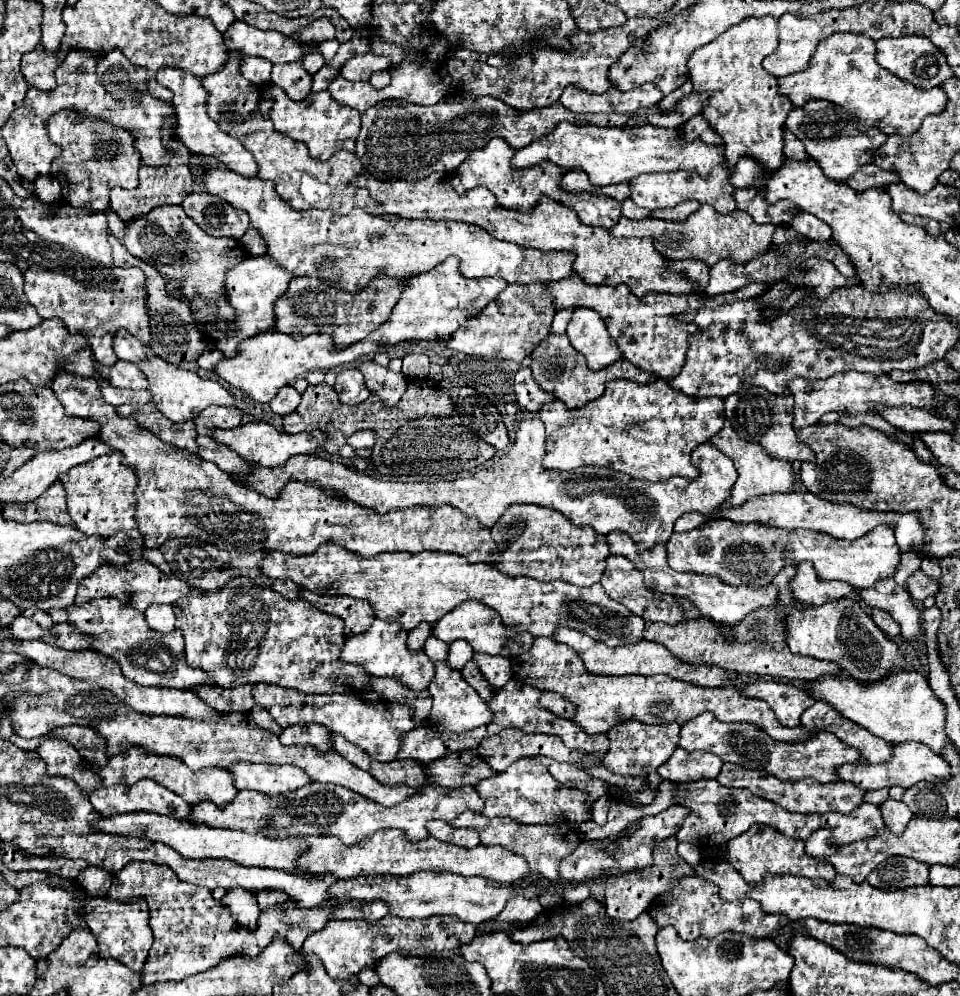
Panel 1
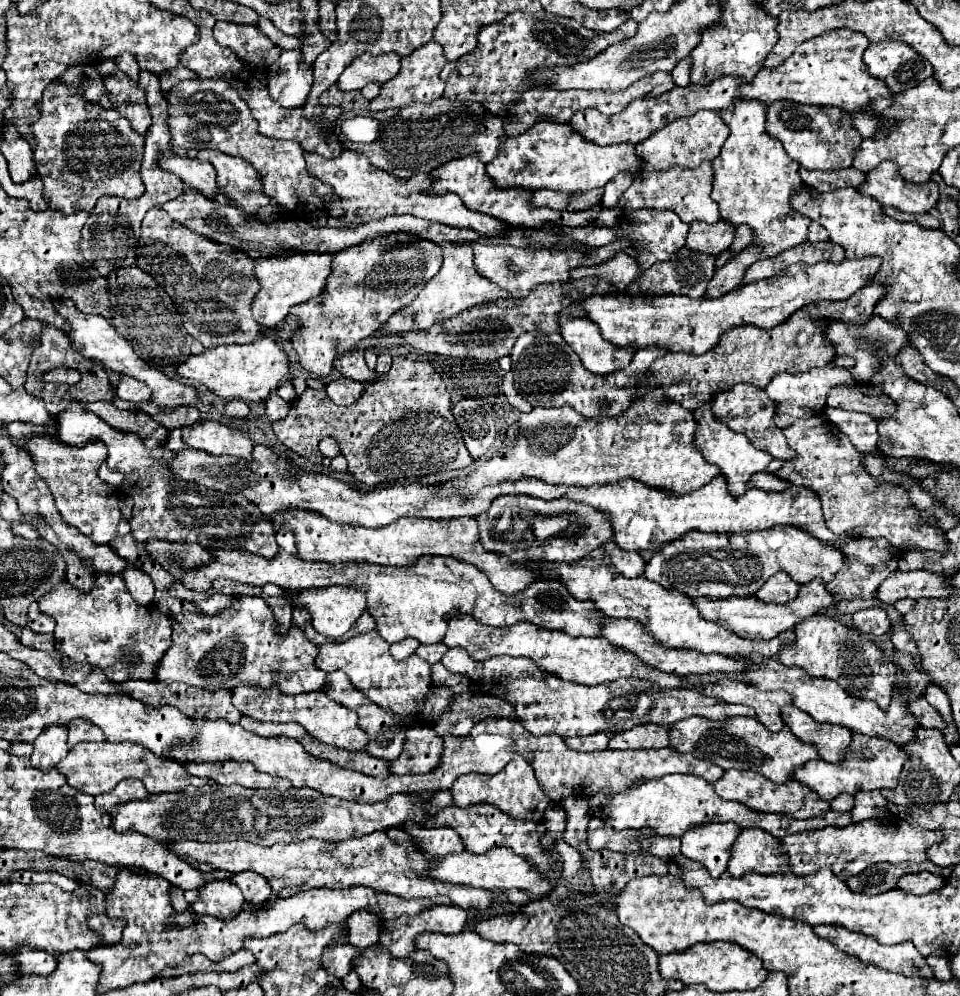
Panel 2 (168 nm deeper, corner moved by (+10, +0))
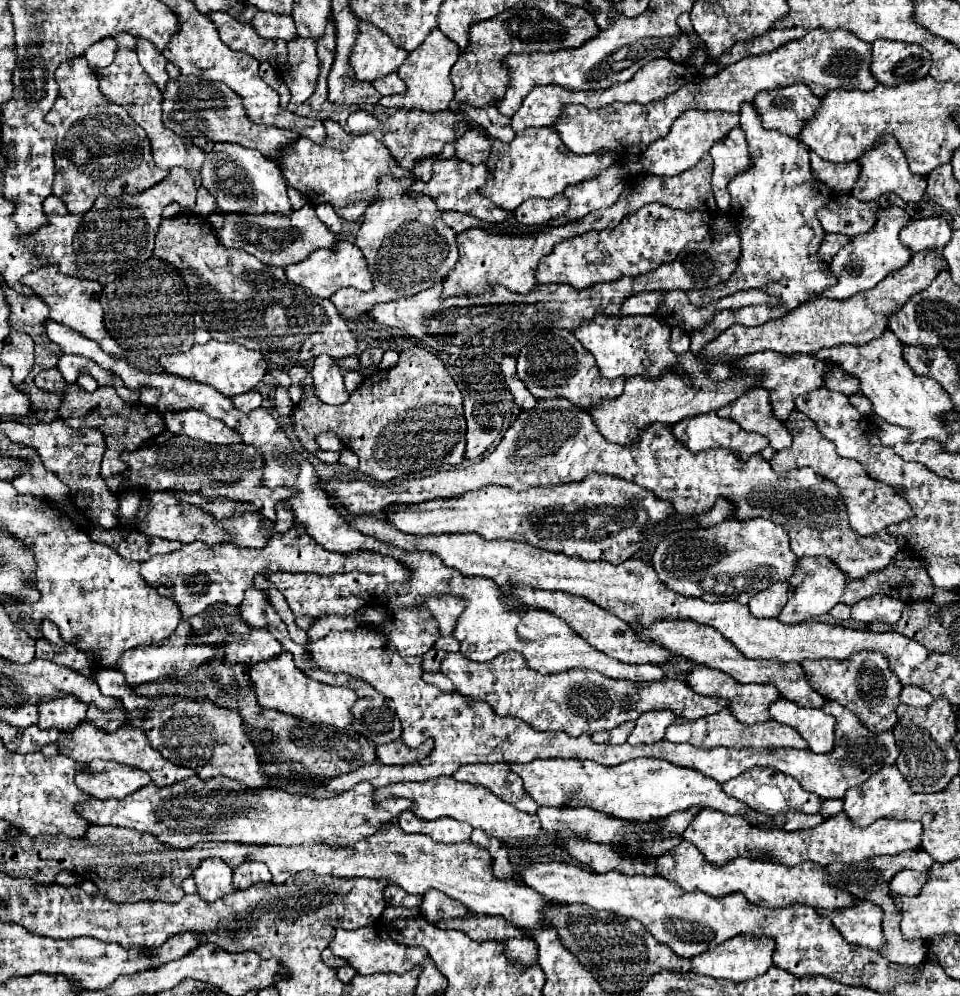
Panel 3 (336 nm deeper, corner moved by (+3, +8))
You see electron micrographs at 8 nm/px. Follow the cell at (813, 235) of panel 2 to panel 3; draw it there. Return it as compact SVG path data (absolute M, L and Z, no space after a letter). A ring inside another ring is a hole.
M836 194L819 213L819 219L827 233L843 233L853 237L873 229L877 209L877 201L861 203L851 194Z

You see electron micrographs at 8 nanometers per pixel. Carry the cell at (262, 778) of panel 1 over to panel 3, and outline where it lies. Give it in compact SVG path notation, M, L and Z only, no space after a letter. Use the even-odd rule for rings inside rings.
M99 669L95 681L103 695L121 699L123 707L133 713L133 725L147 733L151 745L163 757L171 759L177 765L193 769L197 777L209 779L225 775L249 787L265 787L271 781L271 777L261 771L257 749L243 731L239 709L225 709L215 701L211 703L209 699L189 699L181 695L137 695L119 669ZM141 711L147 713L147 719L143 721L137 715Z

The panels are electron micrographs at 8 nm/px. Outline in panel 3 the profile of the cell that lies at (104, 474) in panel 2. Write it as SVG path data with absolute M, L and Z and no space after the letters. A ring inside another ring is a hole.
M57 367L41 371L35 377L35 385L43 391L55 391L61 393L63 397L63 405L59 409L61 417L65 419L65 423L69 423L73 429L83 429L83 427L95 427L105 435L107 441L107 451L105 451L101 463L101 477L109 479L115 475L125 473L125 465L121 461L121 453L123 451L133 451L137 447L141 447L143 443L151 441L153 437L161 435L165 431L165 421L163 421L163 413L157 411L155 407L147 407L147 405L129 405L125 403L117 391L113 387L99 387L95 393L87 393L83 391L77 383L65 383L61 371Z

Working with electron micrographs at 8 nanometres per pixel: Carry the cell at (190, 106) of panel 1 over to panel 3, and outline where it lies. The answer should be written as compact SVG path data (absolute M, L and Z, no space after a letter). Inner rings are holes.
M215 143L209 157L213 165L203 165L201 183L217 199L223 213L291 213L285 177L271 159L263 157L255 149L245 149L235 143Z

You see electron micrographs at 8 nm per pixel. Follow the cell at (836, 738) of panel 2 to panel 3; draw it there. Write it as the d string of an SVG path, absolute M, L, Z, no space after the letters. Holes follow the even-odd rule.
M779 697L769 711L775 721L797 729L807 741L809 751L829 753L835 747L835 721L821 709L805 709Z

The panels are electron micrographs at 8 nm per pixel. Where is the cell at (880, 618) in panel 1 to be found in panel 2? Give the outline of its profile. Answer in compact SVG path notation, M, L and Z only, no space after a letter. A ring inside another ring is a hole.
M870 607L852 615L854 627L862 633L870 635L884 635L890 631L890 619L882 607Z

